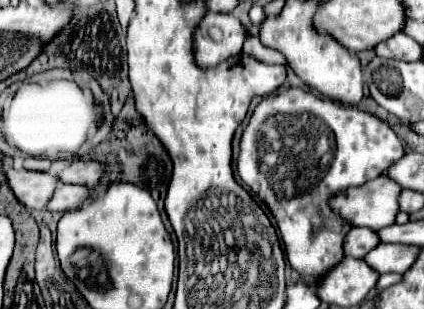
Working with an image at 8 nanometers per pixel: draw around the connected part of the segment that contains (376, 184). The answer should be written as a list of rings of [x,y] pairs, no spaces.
[[[379,176],[363,186],[347,188],[339,192],[331,208],[349,220],[353,226],[367,226],[371,230],[381,230],[395,224],[399,214],[397,196],[403,186],[389,176]]]

